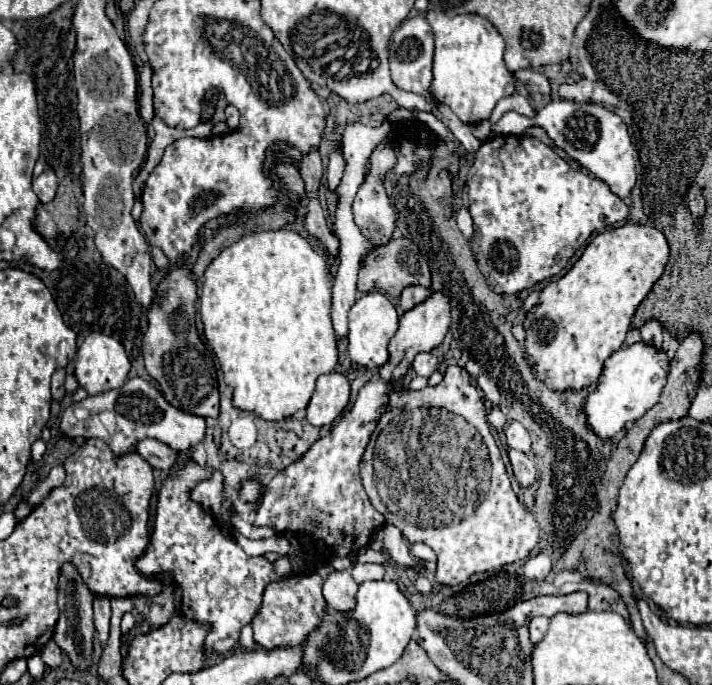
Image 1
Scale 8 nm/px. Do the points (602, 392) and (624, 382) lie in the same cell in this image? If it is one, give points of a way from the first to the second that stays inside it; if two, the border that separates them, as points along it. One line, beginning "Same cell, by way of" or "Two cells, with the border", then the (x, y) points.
Same cell, by way of (615, 390)

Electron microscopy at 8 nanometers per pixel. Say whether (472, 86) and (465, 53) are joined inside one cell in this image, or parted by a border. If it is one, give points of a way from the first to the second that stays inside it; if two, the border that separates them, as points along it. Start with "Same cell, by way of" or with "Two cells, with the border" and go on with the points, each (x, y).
Same cell, by way of (468, 81)

